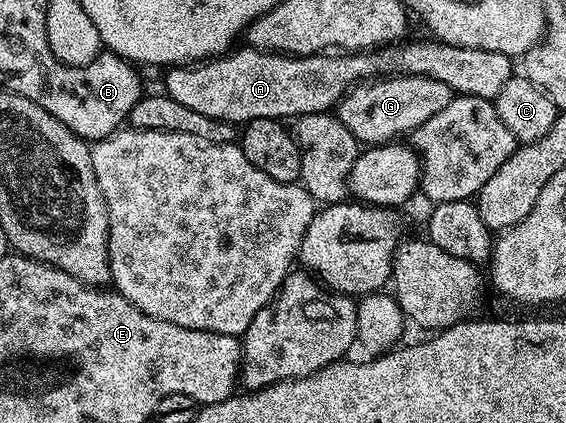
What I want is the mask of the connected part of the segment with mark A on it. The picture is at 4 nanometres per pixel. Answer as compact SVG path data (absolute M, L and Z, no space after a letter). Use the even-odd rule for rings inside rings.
M401 41L393 43L387 47L377 47L371 51L357 51L355 53L321 53L319 55L277 55L275 51L258 51L254 47L247 45L241 46L241 51L237 49L229 50L227 53L215 58L206 59L203 63L195 65L172 65L167 68L168 71L164 75L163 90L170 97L174 97L174 101L179 101L182 105L195 109L197 113L203 113L206 117L214 117L221 119L233 125L243 125L254 121L255 119L274 119L277 121L292 121L302 115L310 113L322 113L323 111L331 112L333 108L339 104L344 98L347 91L352 90L357 83L371 81L377 77L387 77L390 75L421 75L422 77L434 77L434 81L442 81L446 85L450 85L450 89L456 95L473 95L474 97L482 97L483 99L495 100L498 93L502 93L502 85L506 85L506 81L514 78L512 71L513 56L506 53L490 53L486 49L466 49L465 47L455 47L454 45L446 45L439 41L431 41L432 43L408 43L409 41Z

